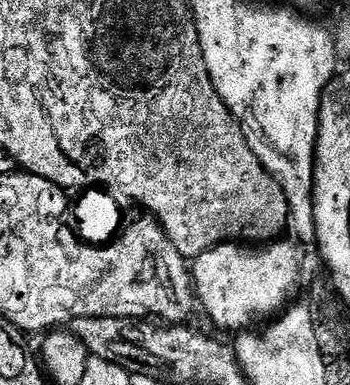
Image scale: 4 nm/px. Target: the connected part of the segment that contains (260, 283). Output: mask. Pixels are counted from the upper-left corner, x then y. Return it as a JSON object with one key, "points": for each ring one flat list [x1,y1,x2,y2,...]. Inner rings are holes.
{"points":[[276,239,262,247,228,243,200,253,193,261,198,304,211,316,213,324,234,331,250,330,254,321,270,318,288,304,287,296,299,281,299,257,300,250,287,239]]}

